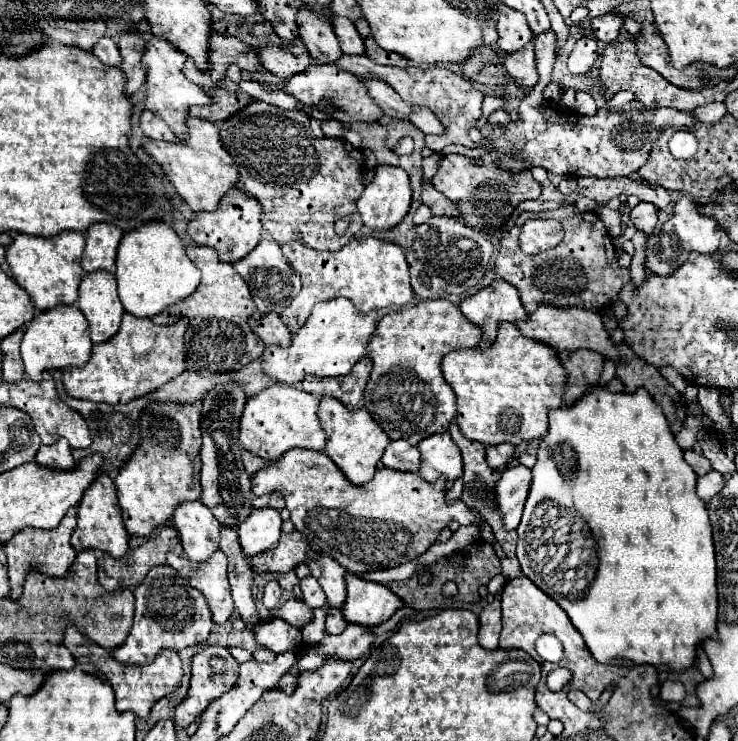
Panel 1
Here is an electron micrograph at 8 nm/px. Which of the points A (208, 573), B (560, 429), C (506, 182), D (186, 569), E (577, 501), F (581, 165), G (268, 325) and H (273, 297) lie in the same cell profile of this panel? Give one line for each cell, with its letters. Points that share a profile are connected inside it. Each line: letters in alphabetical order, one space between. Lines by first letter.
A D
B E
C
F
G
H

